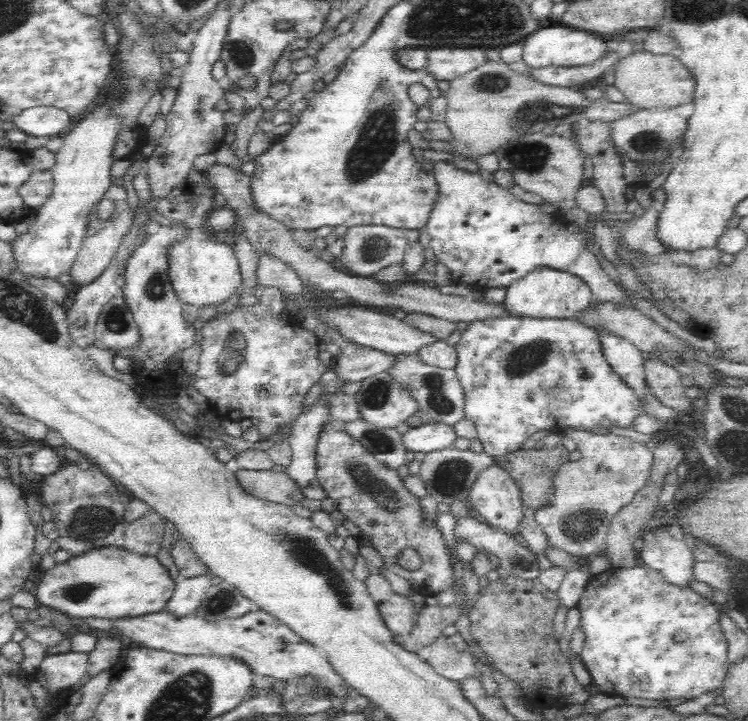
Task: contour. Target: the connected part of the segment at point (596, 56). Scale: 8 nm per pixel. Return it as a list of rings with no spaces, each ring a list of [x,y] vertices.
[[[564,24],[560,26],[542,27],[529,34],[523,41],[523,60],[530,68],[546,68],[546,66],[589,66],[609,54],[606,41],[590,32],[570,30]]]

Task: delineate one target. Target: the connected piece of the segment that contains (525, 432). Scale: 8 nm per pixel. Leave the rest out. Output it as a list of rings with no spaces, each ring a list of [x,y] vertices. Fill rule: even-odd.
[[[508,316],[500,318],[484,318],[483,320],[474,320],[467,329],[462,331],[460,340],[455,346],[458,360],[455,366],[457,377],[459,378],[463,394],[465,397],[464,413],[465,418],[470,420],[477,429],[477,438],[480,439],[484,452],[493,458],[503,457],[511,452],[521,449],[528,438],[534,436],[542,430],[550,431],[550,433],[561,434],[568,430],[578,430],[585,432],[594,432],[598,428],[633,428],[636,417],[642,412],[643,408],[633,390],[626,384],[614,369],[606,361],[604,353],[602,353],[602,345],[600,345],[600,335],[596,329],[584,326],[582,323],[570,319],[559,318],[530,318],[526,316]]]

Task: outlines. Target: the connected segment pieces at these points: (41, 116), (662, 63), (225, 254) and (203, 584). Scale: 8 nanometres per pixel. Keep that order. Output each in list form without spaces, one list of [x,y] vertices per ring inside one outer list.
[[[36,106],[23,110],[22,114],[11,118],[13,124],[28,136],[51,138],[58,136],[70,126],[71,116],[56,107]]]
[[[632,53],[620,60],[614,76],[614,86],[622,92],[625,101],[638,108],[674,108],[682,104],[691,107],[694,100],[694,77],[676,54]]]
[[[200,228],[194,230],[188,238],[182,238],[170,246],[168,277],[181,304],[200,309],[204,306],[213,308],[226,302],[236,290],[240,290],[243,283],[233,247],[212,240],[210,234]]]
[[[204,573],[200,576],[178,580],[175,583],[174,594],[166,604],[164,611],[177,617],[194,615],[198,605],[212,586],[211,577],[210,573]]]

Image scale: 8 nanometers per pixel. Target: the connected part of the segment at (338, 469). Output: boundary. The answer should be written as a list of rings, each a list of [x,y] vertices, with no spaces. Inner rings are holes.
[[[330,422],[318,440],[315,462],[316,480],[326,491],[328,503],[336,506],[346,520],[360,528],[362,541],[380,553],[386,570],[402,576],[413,588],[427,585],[432,595],[453,587],[455,573],[443,534],[433,522],[424,519],[420,499],[406,489],[397,470],[389,470],[377,462],[371,452],[346,431],[335,432]],[[407,549],[416,551],[421,558],[420,566],[414,572],[404,570],[396,561]]]

